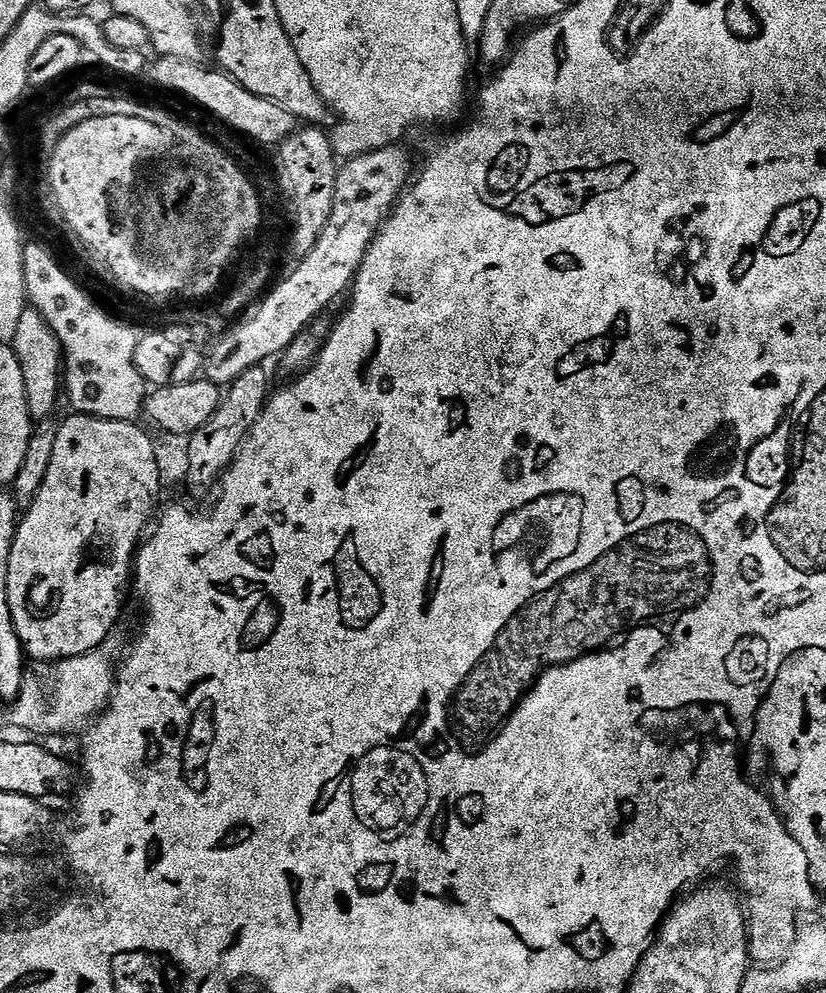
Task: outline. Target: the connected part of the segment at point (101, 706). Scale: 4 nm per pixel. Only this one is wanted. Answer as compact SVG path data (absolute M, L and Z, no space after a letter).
M103 651L87 652L85 656L75 656L69 660L59 661L52 672L52 680L32 680L25 683L24 691L19 700L15 701L12 712L12 724L16 728L25 728L28 732L37 732L44 736L47 732L80 732L83 733L102 713L108 709L108 705L114 695L114 689L118 679L117 673L112 672L108 660L103 656Z

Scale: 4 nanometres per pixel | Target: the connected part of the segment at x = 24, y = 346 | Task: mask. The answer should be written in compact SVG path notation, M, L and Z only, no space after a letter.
M25 307L22 318L18 318L18 330L10 342L22 366L22 382L26 382L26 402L33 421L48 422L56 412L56 403L62 400L62 373L64 371L64 351L60 348L54 330L38 314L34 307Z

